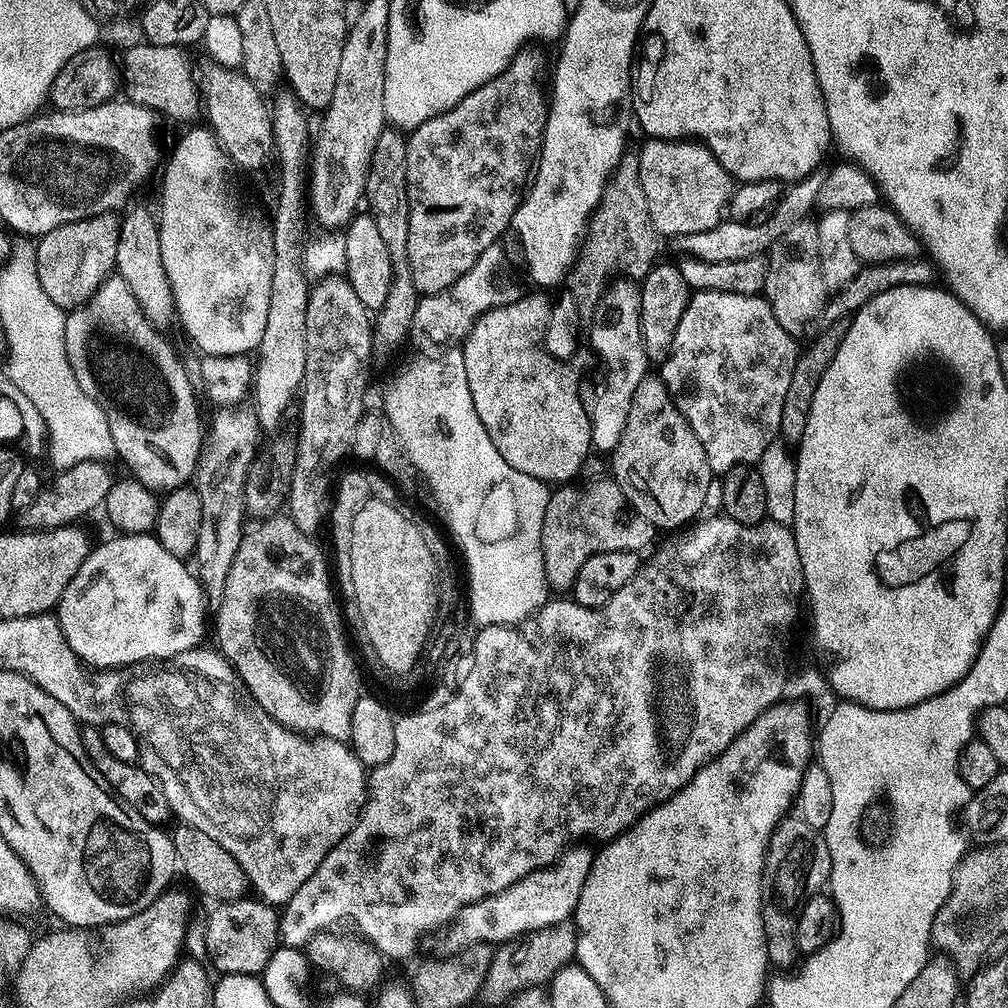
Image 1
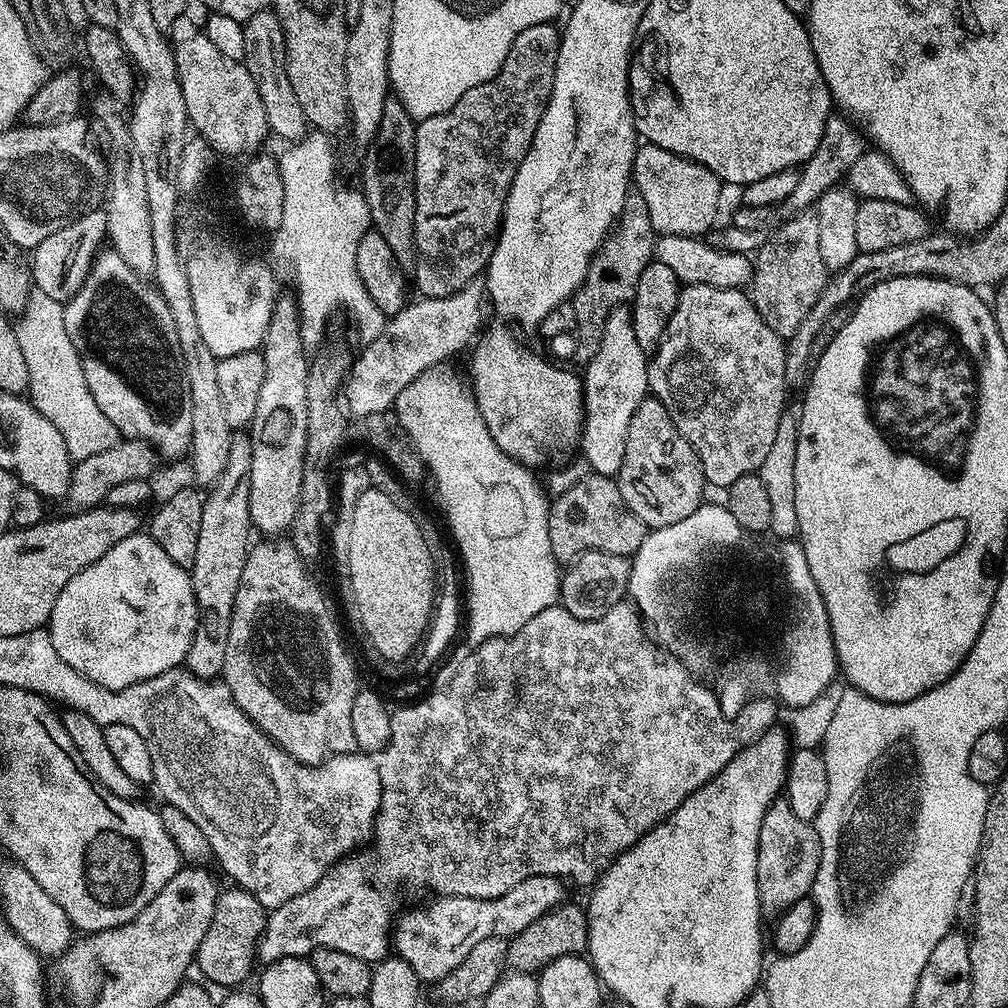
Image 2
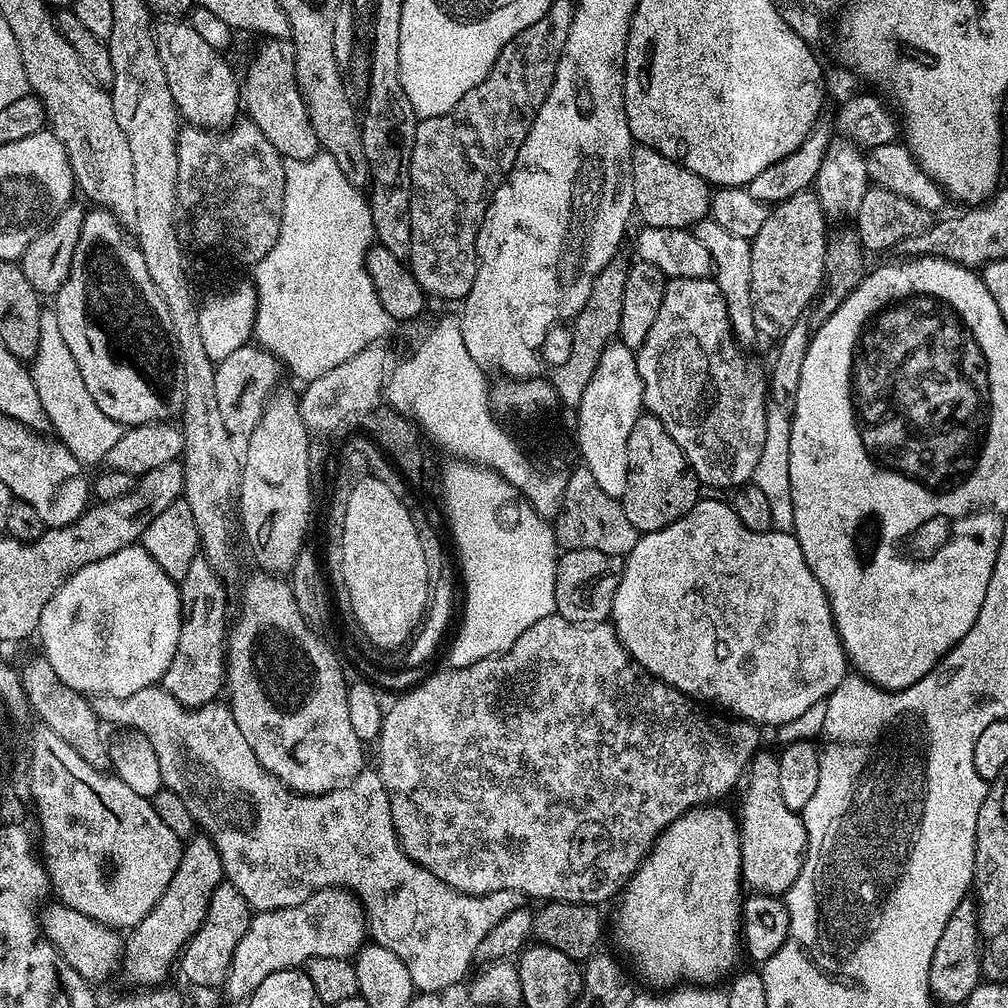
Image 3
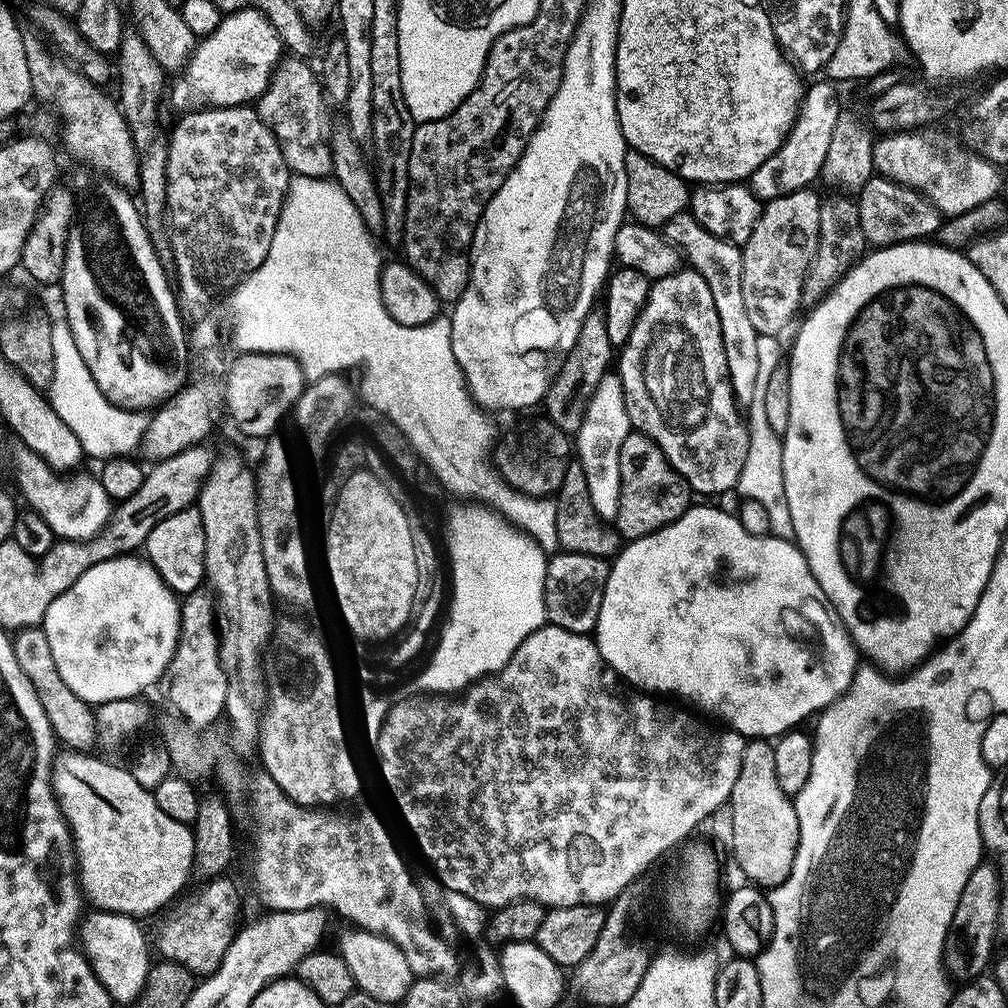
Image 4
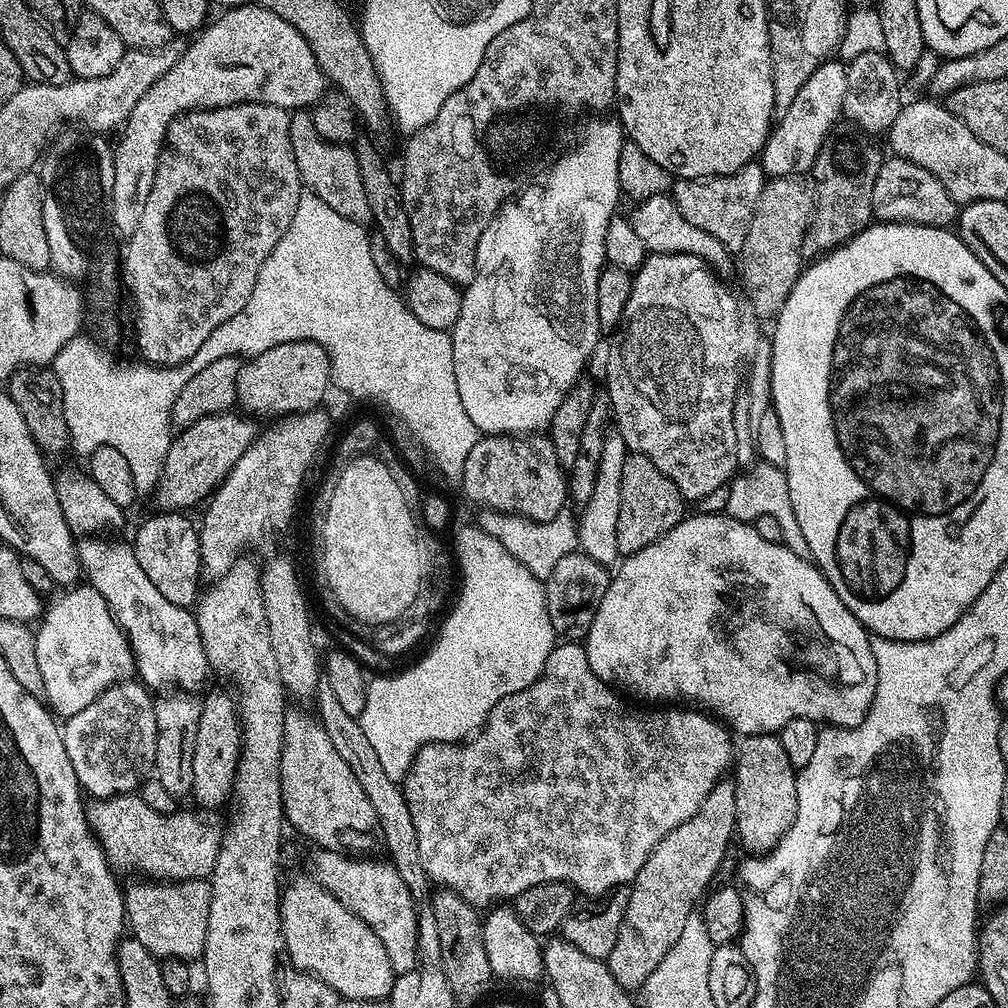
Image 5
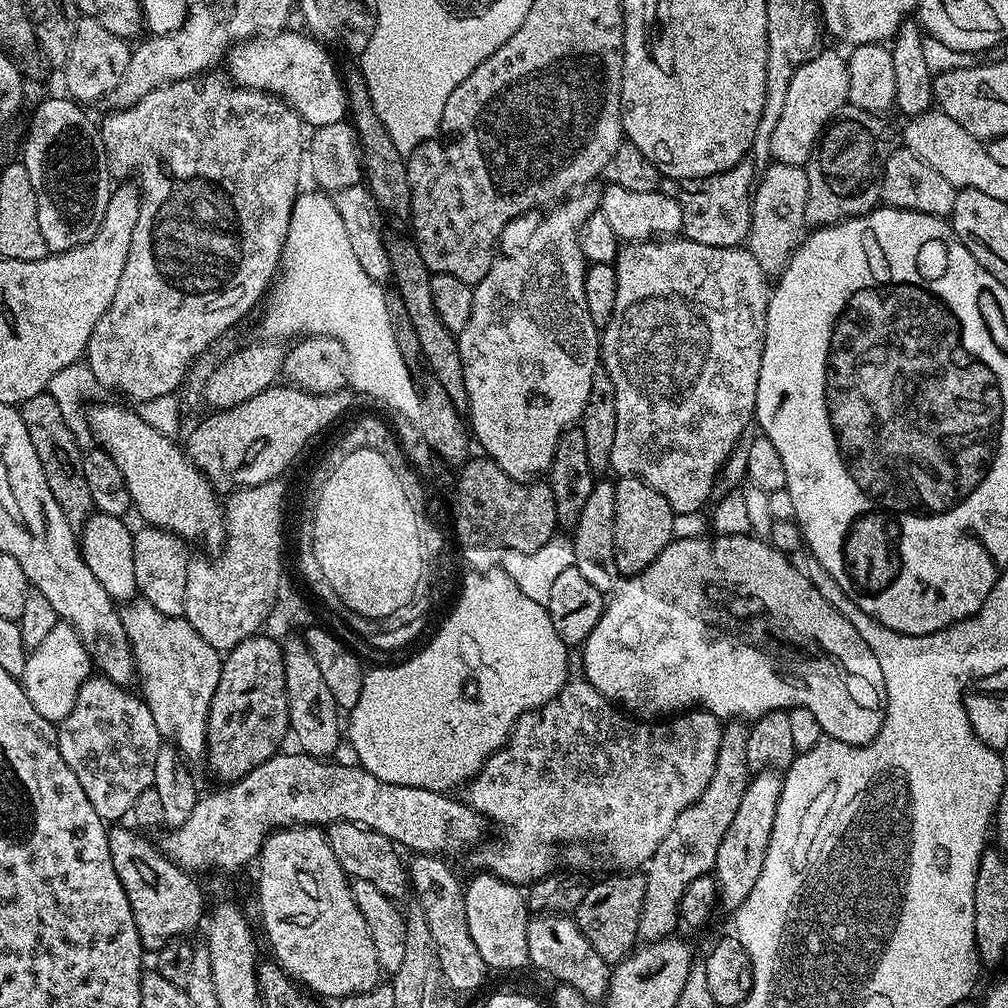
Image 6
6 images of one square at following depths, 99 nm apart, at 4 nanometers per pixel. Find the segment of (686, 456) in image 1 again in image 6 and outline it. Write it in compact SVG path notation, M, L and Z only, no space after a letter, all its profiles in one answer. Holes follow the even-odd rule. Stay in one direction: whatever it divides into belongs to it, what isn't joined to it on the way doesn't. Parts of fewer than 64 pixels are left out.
M621 476L615 481L616 489L614 490L614 562L618 566L621 577L627 578L636 576L646 566L666 550L666 546L672 543L674 539L674 518L676 513L673 512L670 502L654 486L650 486L638 476Z

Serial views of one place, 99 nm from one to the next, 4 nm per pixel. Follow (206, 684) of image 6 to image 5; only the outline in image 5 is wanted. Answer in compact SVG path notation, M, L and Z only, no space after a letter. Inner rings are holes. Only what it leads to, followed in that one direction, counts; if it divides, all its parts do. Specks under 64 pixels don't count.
M96 542L85 543L88 545L79 549L83 575L89 576L92 579L89 580L91 587L96 588L98 594L102 594L102 598L106 598L116 625L127 636L132 656L136 660L135 675L139 683L156 694L164 694L169 690L196 690L192 688L198 687L210 676L210 669L195 615L189 609L174 606L174 602L170 602L154 587L154 582L150 582L150 578L142 571L142 566L138 566L138 558L131 547L99 548L92 543Z

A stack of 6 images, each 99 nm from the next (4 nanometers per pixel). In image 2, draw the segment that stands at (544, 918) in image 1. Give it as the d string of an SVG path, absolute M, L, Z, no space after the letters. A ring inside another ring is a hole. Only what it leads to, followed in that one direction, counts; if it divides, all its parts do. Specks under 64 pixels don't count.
M535 876L518 882L506 894L498 898L466 898L465 896L442 896L432 898L429 904L421 908L412 908L409 912L401 911L394 920L394 931L390 940L394 952L414 970L414 974L425 985L435 985L446 974L453 972L482 942L491 936L511 938L518 935L530 922L542 918L542 914L551 912L565 899L565 881L558 876Z

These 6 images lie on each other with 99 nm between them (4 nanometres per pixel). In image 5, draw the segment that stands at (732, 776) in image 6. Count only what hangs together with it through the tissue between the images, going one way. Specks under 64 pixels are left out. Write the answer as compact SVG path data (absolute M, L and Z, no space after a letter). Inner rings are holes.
M725 778L716 783L714 790L710 790L706 802L698 806L698 814L682 822L682 826L674 826L674 830L670 830L670 834L666 834L666 838L662 838L662 842L654 846L646 862L642 862L642 870L638 870L628 888L626 914L618 930L618 942L614 942L614 950L610 950L606 961L610 974L614 974L614 978L624 989L640 990L650 974L662 962L662 958L666 957L670 948L681 937L687 918L712 886L710 885L712 879L715 878L716 871L719 870L720 863L728 852L728 843L731 840L733 843L735 830L736 786L731 779Z

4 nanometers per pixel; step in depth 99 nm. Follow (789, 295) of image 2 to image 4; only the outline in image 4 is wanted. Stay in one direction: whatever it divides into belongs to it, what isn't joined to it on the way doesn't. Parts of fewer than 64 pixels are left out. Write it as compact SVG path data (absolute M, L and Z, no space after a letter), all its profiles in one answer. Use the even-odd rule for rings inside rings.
M811 187L791 192L767 201L761 207L760 217L750 234L750 238L742 246L742 298L746 301L746 311L750 323L761 337L768 338L780 332L792 319L797 319L796 311L800 308L800 299L805 299L804 279L808 273L810 262L818 250L818 218L820 217L821 193L812 192Z

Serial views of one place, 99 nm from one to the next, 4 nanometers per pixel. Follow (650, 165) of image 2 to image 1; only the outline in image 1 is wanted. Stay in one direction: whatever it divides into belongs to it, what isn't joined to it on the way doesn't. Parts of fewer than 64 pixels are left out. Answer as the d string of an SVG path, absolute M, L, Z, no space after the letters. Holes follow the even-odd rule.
M648 138L638 148L642 190L646 190L650 218L661 237L675 238L716 228L725 219L734 191L734 177L703 143L691 139Z

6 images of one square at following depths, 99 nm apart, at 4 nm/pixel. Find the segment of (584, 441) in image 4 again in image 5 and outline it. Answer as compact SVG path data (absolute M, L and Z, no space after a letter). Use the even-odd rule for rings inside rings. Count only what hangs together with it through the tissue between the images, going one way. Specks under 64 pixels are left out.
M619 434L605 435L598 478L594 478L594 494L590 502L582 506L584 513L578 516L578 548L585 552L594 562L605 566L612 566L621 559L618 550L618 514L622 506L622 462L626 462L629 451Z

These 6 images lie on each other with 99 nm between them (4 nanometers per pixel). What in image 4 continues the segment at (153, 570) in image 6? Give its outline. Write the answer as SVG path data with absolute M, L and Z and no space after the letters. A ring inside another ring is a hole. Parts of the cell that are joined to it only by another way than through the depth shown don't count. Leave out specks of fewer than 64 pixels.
M199 507L183 508L170 514L170 518L162 518L162 522L158 522L145 538L142 552L154 571L163 578L165 586L181 597L193 595L199 589L196 587L206 580L204 531Z

